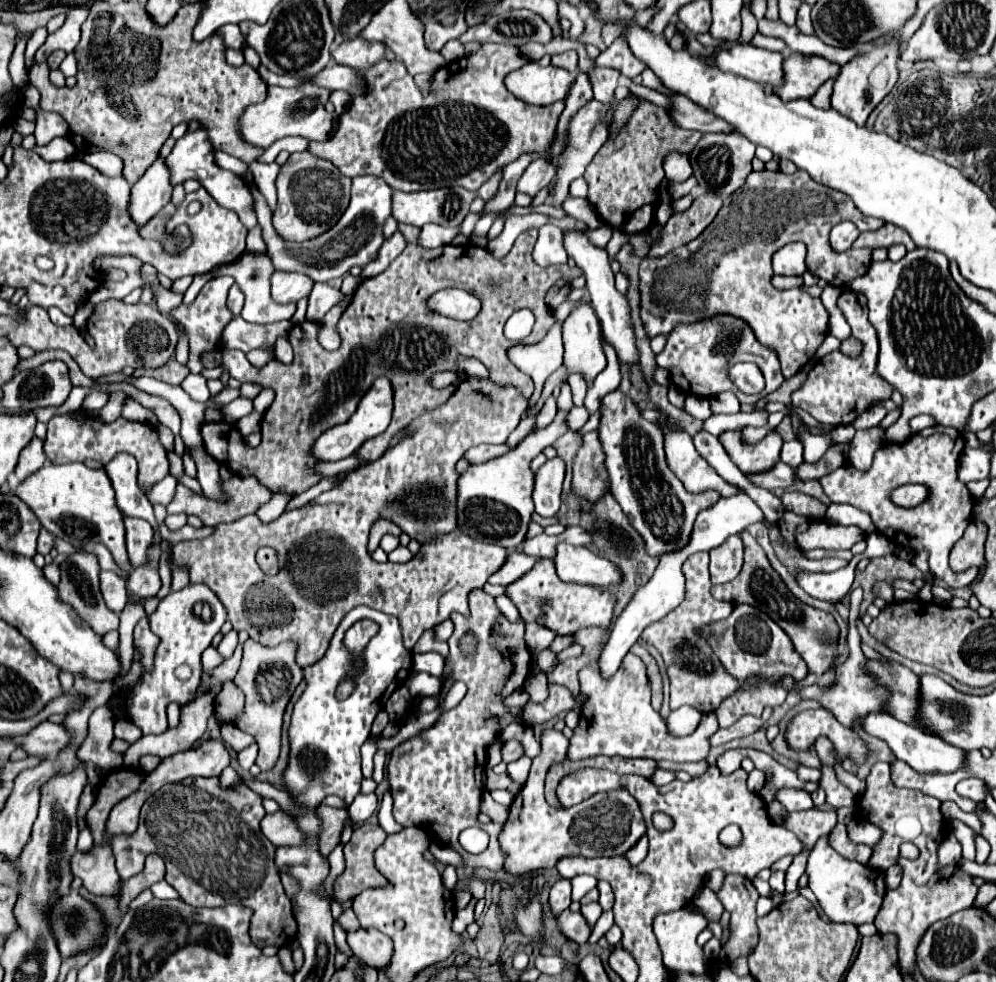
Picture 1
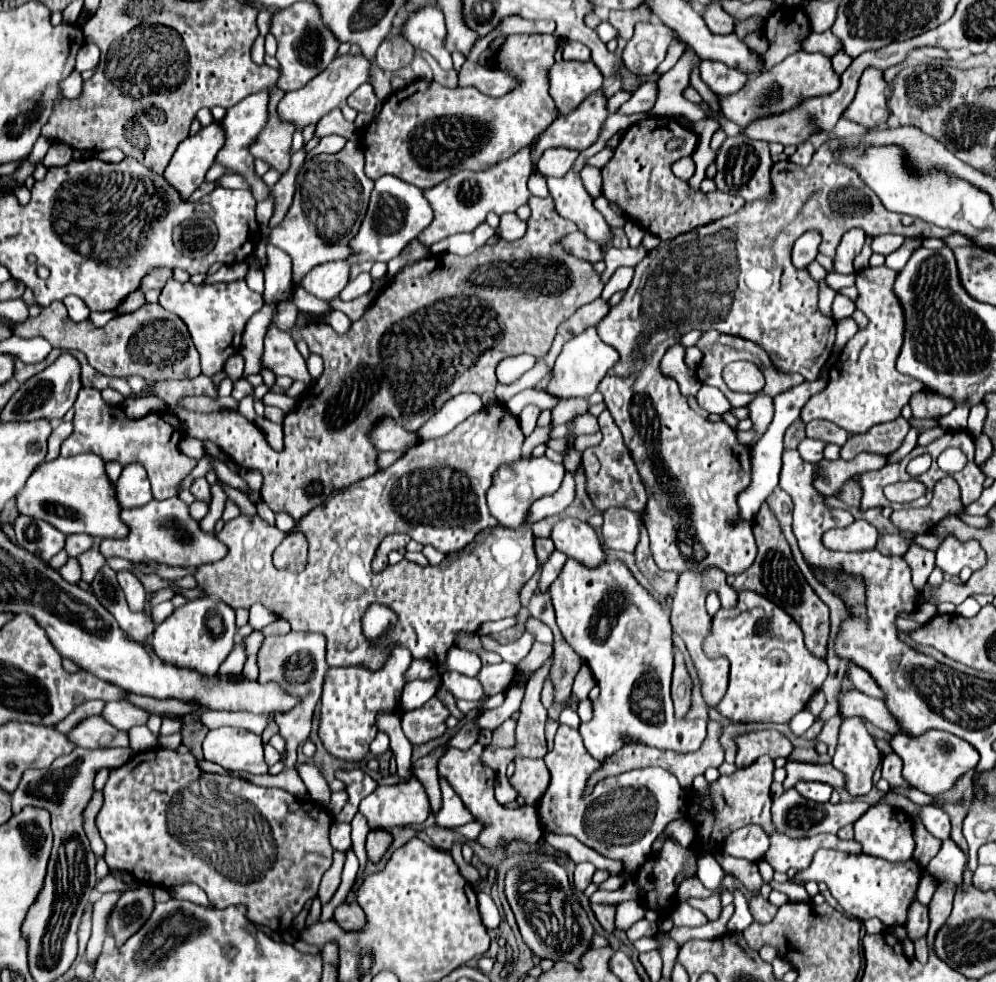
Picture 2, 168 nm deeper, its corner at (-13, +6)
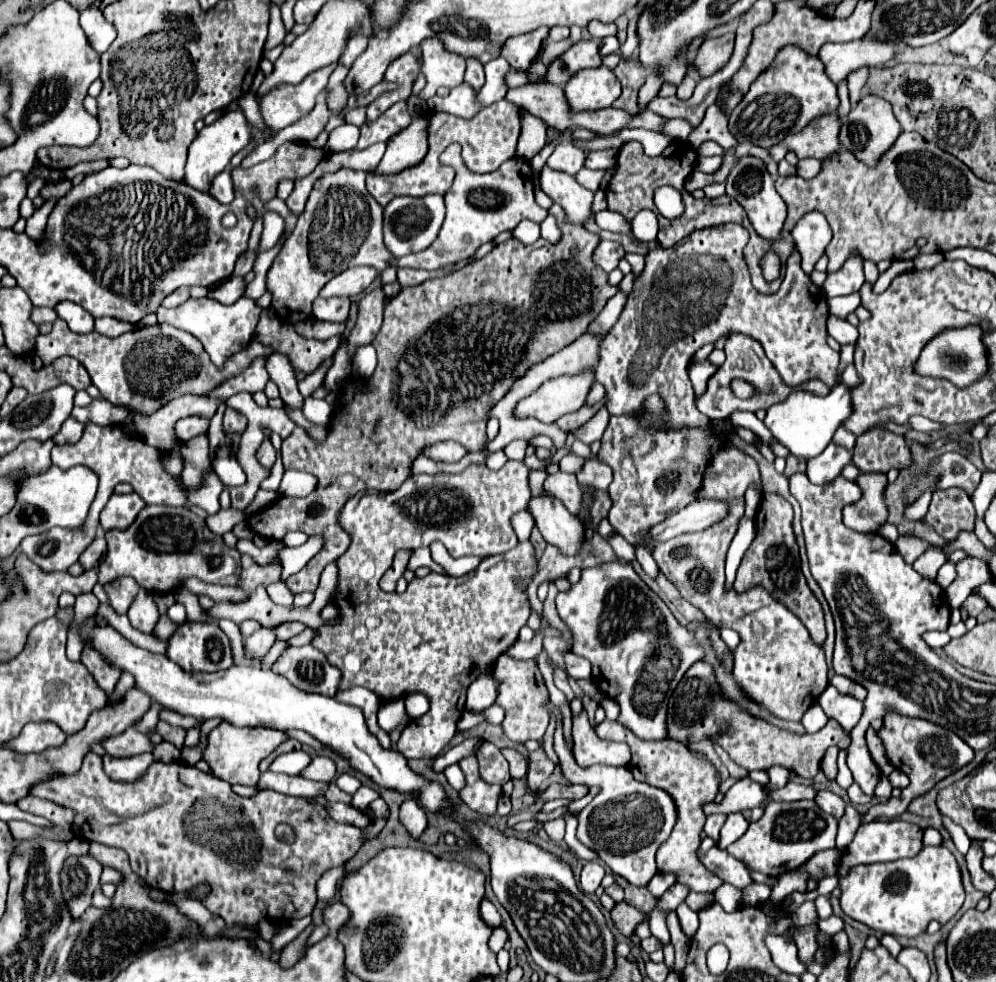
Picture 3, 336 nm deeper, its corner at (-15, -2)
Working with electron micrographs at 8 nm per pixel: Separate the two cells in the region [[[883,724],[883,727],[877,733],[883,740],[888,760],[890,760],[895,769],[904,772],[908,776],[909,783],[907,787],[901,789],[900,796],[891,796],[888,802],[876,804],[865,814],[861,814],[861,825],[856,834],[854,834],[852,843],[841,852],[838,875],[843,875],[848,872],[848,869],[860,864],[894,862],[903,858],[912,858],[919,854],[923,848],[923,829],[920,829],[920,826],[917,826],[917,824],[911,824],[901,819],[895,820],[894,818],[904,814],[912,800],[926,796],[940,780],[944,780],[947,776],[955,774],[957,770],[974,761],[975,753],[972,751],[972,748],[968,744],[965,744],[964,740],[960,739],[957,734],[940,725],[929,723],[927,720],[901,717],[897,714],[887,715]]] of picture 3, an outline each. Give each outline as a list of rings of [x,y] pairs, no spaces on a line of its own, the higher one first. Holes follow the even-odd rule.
[[[891,714],[887,715],[883,724],[883,727],[877,733],[883,740],[888,760],[890,760],[890,763],[892,763],[892,766],[894,766],[895,769],[904,772],[904,774],[908,776],[909,783],[907,787],[901,789],[900,796],[891,796],[888,802],[884,802],[884,804],[876,804],[865,814],[861,814],[861,823],[864,824],[874,822],[874,820],[881,818],[894,819],[897,816],[900,817],[906,812],[912,800],[926,796],[926,794],[928,794],[940,780],[944,780],[947,776],[955,774],[957,770],[968,765],[969,762],[974,761],[975,757],[972,748],[970,748],[968,744],[965,744],[964,740],[960,739],[957,734],[954,734],[954,732],[949,731],[947,728],[943,728],[940,725],[929,723],[927,720],[912,719],[901,717],[897,714]]]
[[[876,819],[867,824],[861,823],[854,834],[852,843],[841,852],[838,875],[848,872],[848,869],[860,864],[875,864],[894,862],[903,858],[912,858],[923,848],[923,829],[917,824],[911,824],[901,819]]]

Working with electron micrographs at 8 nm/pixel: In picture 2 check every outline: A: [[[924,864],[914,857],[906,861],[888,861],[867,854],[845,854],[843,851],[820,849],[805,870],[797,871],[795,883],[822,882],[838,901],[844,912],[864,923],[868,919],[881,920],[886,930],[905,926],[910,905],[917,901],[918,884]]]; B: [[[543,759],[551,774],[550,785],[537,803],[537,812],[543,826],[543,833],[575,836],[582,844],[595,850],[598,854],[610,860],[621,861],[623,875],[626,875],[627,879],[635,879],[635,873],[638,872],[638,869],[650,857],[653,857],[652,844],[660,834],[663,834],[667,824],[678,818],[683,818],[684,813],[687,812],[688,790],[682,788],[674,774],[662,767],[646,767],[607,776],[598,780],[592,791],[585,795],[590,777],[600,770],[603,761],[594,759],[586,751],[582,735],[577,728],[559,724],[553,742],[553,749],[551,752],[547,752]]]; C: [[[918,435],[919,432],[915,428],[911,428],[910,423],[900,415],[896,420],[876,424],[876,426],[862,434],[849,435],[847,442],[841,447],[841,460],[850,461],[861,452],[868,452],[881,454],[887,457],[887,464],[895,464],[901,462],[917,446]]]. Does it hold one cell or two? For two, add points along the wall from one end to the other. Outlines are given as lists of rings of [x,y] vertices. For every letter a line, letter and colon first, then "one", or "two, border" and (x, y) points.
A: one
B: one
C: two, border (911, 428), (903, 437), (899, 446), (886, 456)

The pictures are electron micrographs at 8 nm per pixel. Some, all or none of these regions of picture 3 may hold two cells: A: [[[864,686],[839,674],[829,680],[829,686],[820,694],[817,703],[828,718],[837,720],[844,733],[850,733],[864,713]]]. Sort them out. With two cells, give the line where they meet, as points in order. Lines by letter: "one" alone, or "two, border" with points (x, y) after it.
A: two, border (829, 685), (831, 684), (839, 691), (853, 695), (862, 701)

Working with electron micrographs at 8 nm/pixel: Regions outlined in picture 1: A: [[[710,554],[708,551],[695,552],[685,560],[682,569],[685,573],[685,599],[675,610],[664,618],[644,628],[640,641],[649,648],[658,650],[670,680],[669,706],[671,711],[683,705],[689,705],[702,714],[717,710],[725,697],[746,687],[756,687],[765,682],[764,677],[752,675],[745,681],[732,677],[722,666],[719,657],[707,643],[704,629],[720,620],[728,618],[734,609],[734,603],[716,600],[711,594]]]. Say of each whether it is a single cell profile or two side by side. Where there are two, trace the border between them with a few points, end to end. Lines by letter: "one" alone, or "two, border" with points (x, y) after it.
A: one

